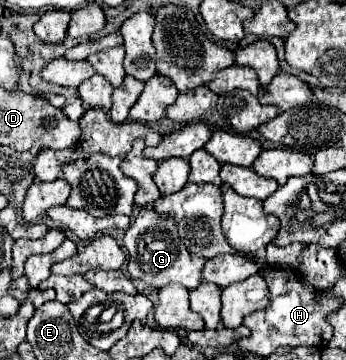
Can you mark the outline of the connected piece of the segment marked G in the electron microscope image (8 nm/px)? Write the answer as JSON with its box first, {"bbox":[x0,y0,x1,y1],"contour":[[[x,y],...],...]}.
{"bbox":[123,209,205,289],"contour":[[[141,209],[137,219],[127,227],[123,245],[129,253],[129,263],[127,271],[133,279],[141,279],[151,287],[165,287],[167,283],[179,283],[183,287],[197,289],[201,283],[201,271],[205,265],[203,257],[189,255],[187,247],[183,247],[179,235],[177,235],[177,225],[171,219],[171,215],[159,215],[153,209]]]}

